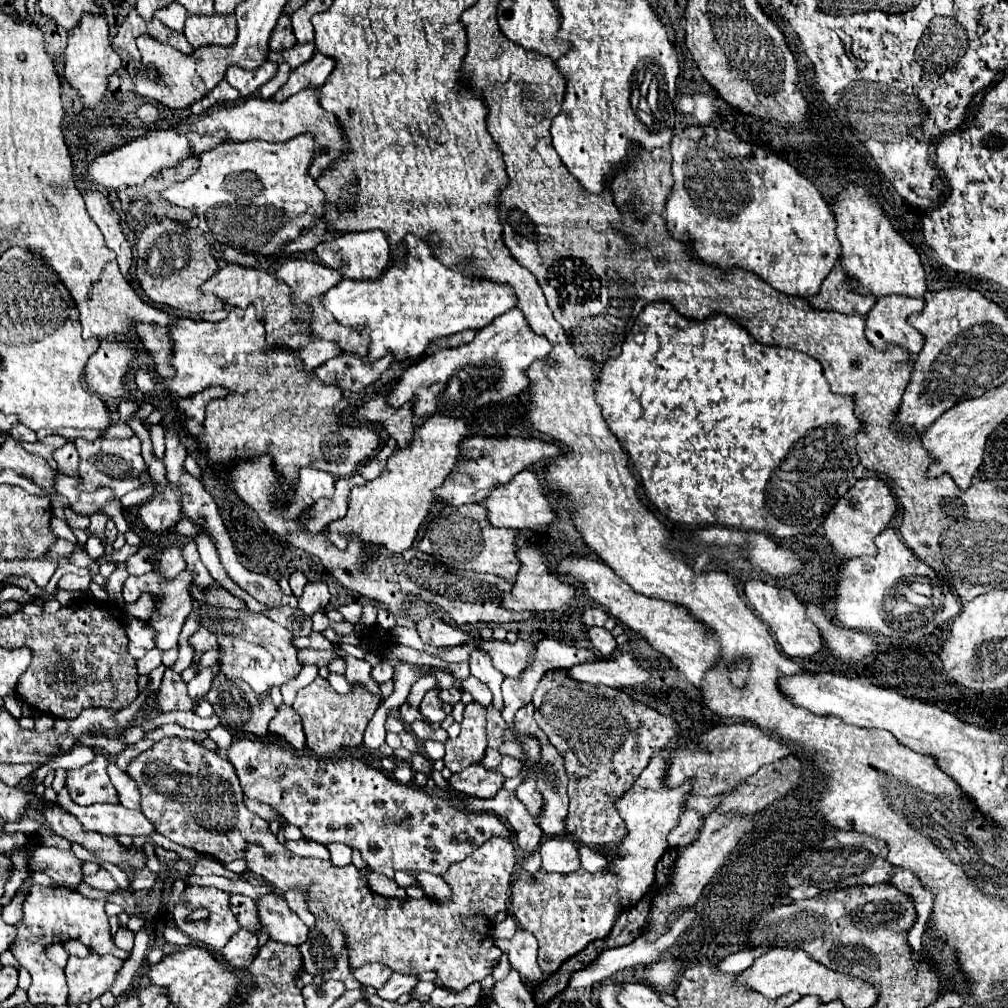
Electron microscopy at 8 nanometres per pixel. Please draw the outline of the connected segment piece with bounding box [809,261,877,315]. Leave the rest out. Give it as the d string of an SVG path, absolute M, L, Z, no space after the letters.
M839 261L833 267L833 271L825 277L819 293L809 297L809 305L815 309L833 309L849 315L851 313L867 315L869 309L875 305L875 301L877 301L875 297L853 293L853 281L845 277L845 271L841 269Z

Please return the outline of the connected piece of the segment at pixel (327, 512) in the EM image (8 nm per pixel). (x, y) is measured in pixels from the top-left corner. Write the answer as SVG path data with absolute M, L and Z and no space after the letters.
M353 473L351 477L341 477L335 481L335 495L325 499L325 501L317 501L311 511L307 511L307 515L311 517L311 523L307 523L307 529L311 533L317 533L321 529L325 529L331 521L345 517L347 511L347 497L351 487L355 485L365 485L367 481L359 475Z

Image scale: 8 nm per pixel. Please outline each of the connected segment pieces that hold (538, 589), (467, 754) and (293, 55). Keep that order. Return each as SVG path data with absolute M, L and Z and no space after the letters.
M521 547L517 551L517 557L521 561L521 569L517 573L517 581L513 585L513 591L509 595L503 595L503 605L509 611L553 611L563 607L575 597L575 587L571 583L563 583L557 579L557 573L549 565L549 555L541 551L539 547Z
M479 703L465 705L463 713L463 727L457 739L449 739L445 743L445 767L453 773L467 769L473 763L481 763L487 747L485 735L485 707Z
M303 43L303 45L295 45L293 49L285 49L281 51L281 59L279 61L285 61L291 69L307 63L311 57L313 57L313 51L315 51L315 43Z

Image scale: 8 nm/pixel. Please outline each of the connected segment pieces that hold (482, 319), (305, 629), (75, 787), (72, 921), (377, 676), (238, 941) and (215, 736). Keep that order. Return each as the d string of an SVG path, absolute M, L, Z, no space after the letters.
M413 233L405 235L403 245L405 257L391 259L377 281L343 279L321 297L339 323L371 329L367 363L383 357L387 349L393 351L397 361L419 357L433 339L447 337L463 329L483 329L497 315L517 305L517 295L511 285L455 273L455 269L443 265L433 253L433 247L439 245L435 233L429 233L425 239L417 239Z
M277 605L277 607L267 607L263 613L269 619L281 623L293 635L309 635L311 633L311 619L305 617L305 613L301 613L299 609L291 609L289 605Z
M97 755L83 769L67 771L65 786L73 803L93 805L93 803L119 803L117 791L107 775L109 761Z
M37 887L37 891L29 891L23 901L23 921L17 923L17 937L11 945L13 955L17 957L19 965L25 967L33 983L27 991L31 1005L65 1005L67 1003L67 983L65 973L61 967L53 965L45 955L45 945L63 943L65 939L79 939L89 949L105 955L113 953L117 957L127 957L127 951L115 947L113 937L109 935L109 919L105 913L103 901L93 901L79 895L73 889L61 887Z
M381 661L379 665L373 667L373 673L371 675L373 675L373 679L377 683L385 683L385 681L389 681L393 677L393 667L387 661Z
M241 929L237 931L229 943L221 949L221 959L225 959L227 963L231 963L233 967L249 967L251 961L257 955L257 937L255 933L251 933L249 929Z
M215 727L212 730L210 730L208 733L208 737L211 737L221 749L227 749L229 747L229 743L233 741L233 737L231 737L231 733L225 729L225 727Z

